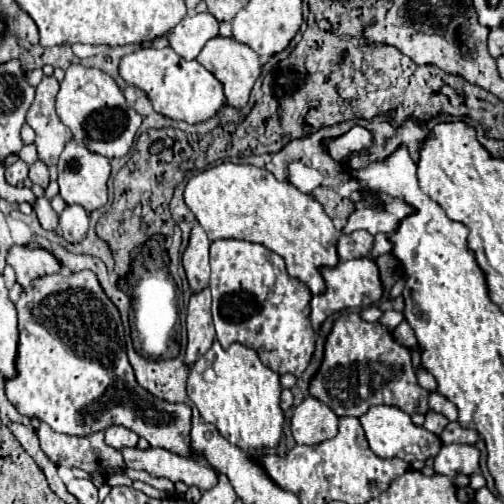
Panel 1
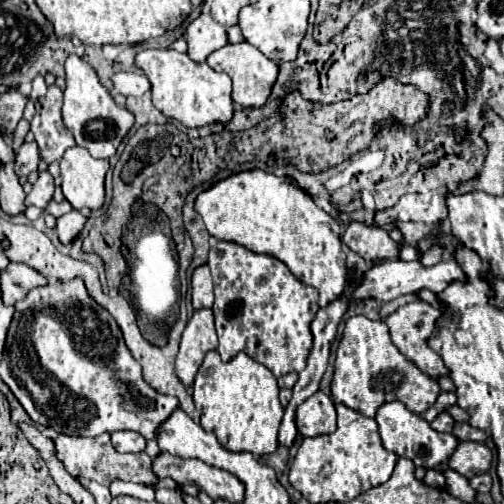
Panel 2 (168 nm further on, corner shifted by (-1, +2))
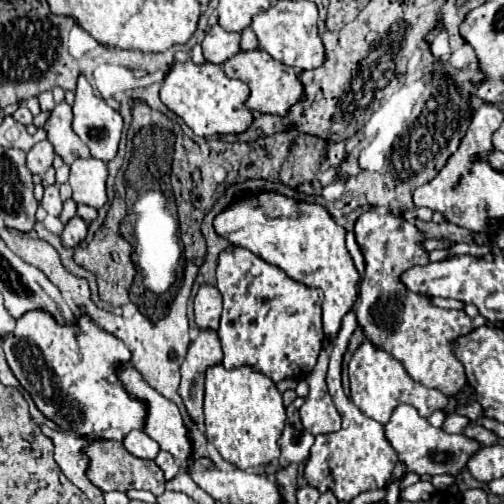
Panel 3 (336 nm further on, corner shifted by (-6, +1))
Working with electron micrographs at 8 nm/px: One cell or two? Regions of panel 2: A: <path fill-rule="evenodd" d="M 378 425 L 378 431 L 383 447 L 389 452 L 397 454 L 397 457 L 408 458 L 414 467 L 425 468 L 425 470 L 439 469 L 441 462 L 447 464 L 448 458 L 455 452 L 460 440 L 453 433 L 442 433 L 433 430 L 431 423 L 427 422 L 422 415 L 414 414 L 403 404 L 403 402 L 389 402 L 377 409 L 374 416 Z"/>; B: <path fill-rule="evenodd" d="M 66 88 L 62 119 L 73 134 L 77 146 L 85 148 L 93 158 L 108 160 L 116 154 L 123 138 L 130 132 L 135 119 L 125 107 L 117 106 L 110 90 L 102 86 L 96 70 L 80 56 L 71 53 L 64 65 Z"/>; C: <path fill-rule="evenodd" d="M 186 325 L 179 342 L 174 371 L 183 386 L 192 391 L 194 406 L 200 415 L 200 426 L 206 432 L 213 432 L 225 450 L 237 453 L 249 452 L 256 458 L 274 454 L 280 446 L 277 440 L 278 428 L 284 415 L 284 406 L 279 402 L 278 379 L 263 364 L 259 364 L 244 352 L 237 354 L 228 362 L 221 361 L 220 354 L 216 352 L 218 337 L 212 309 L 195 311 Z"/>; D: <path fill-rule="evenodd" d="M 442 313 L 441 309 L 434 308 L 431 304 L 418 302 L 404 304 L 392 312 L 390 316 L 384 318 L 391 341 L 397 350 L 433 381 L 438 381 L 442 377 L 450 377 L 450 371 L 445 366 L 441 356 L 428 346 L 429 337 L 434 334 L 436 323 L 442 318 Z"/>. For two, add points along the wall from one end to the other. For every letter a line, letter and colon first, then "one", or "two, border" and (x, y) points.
A: one
B: one
C: two, border (215, 350), (210, 350), (202, 359), (194, 375), (191, 388)
D: one

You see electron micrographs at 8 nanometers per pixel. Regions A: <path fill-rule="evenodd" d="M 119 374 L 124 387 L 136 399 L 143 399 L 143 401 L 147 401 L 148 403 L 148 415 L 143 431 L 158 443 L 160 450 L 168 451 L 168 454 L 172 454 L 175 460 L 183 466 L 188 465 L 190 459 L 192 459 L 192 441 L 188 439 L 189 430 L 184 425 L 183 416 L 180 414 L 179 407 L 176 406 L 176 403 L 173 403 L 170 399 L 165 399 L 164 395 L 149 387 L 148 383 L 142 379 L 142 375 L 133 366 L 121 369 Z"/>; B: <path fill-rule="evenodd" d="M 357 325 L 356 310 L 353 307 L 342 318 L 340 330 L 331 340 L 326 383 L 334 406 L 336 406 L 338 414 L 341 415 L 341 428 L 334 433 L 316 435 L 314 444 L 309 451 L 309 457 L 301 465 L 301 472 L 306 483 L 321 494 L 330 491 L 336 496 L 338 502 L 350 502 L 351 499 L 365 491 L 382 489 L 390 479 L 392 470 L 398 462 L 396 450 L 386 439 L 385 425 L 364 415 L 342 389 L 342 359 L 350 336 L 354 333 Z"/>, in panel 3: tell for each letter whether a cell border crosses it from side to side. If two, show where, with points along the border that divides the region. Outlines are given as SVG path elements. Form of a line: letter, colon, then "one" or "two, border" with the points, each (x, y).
A: one
B: one

